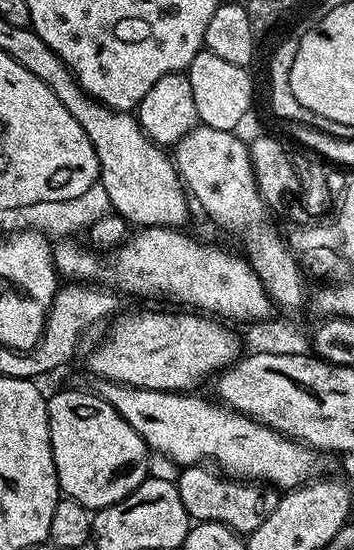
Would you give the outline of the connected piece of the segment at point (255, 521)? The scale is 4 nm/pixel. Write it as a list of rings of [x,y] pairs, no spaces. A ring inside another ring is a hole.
[[[187,466],[180,471],[177,487],[181,494],[181,502],[185,502],[185,510],[190,514],[192,521],[221,522],[240,534],[249,534],[257,530],[257,526],[261,526],[261,522],[265,522],[265,518],[273,514],[280,493],[262,482],[244,482],[215,472],[210,472],[207,466]]]

